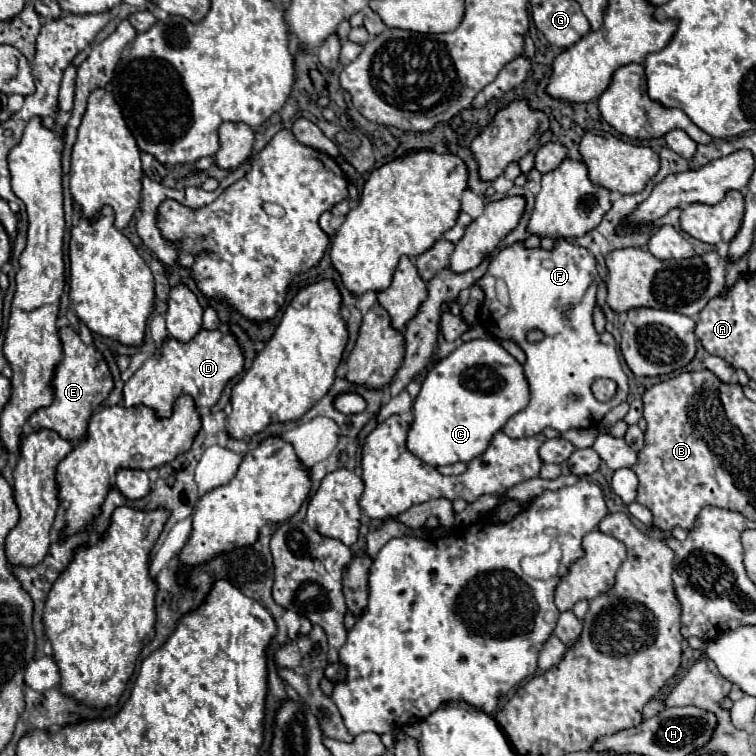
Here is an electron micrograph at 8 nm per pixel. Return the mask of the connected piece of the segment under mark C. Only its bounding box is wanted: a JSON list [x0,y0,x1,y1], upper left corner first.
[407,339,529,467]

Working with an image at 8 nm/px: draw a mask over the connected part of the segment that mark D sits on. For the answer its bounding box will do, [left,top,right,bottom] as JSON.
[123,329,243,417]

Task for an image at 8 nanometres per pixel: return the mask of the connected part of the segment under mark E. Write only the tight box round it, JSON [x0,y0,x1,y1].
[29,327,113,441]

